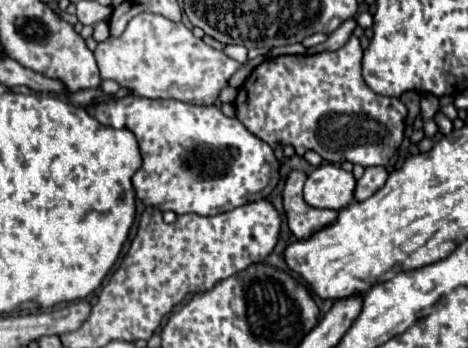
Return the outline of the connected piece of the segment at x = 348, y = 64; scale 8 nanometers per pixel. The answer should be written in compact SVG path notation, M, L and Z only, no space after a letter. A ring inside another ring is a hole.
M352 36L340 50L336 52L320 52L320 54L304 54L304 56L278 56L278 58L270 58L270 60L264 60L260 66L256 66L252 70L252 74L246 78L246 82L238 88L238 96L234 100L234 108L236 108L236 118L254 134L258 136L260 140L264 140L268 146L276 148L278 144L282 146L292 146L296 150L298 156L304 156L308 150L314 150L318 152L326 162L332 162L332 164L340 164L344 160L352 162L352 164L360 164L364 168L368 166L386 166L392 156L396 154L396 150L400 148L402 144L402 138L404 138L404 126L406 126L406 116L408 116L408 110L406 106L402 104L400 98L388 98L388 96L382 96L382 94L376 94L374 90L370 90L362 78L362 48L360 48L360 40L356 36Z

